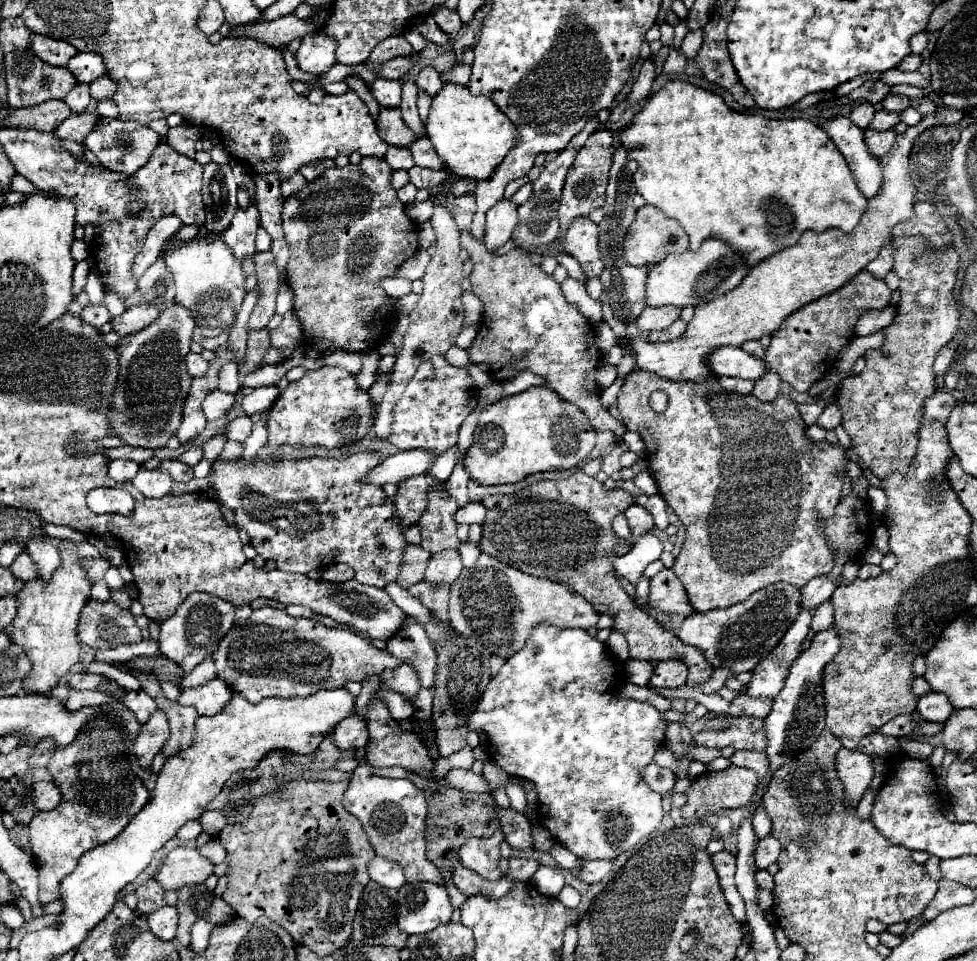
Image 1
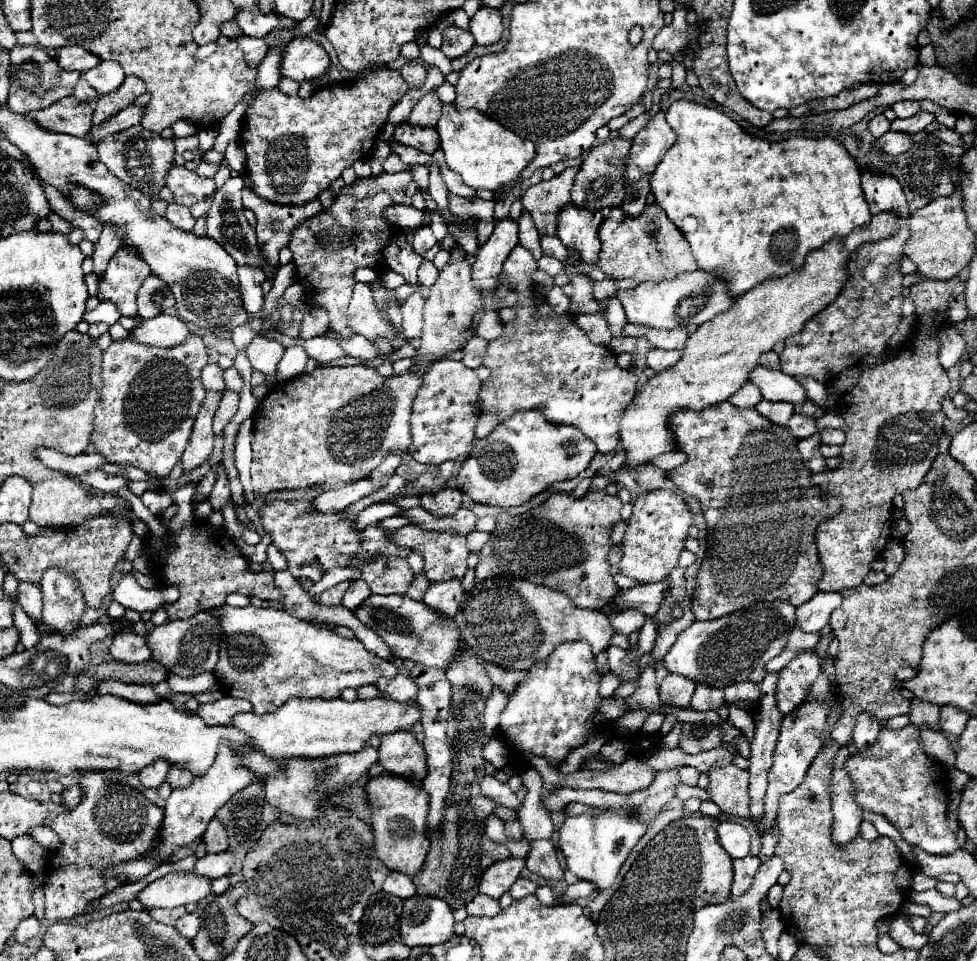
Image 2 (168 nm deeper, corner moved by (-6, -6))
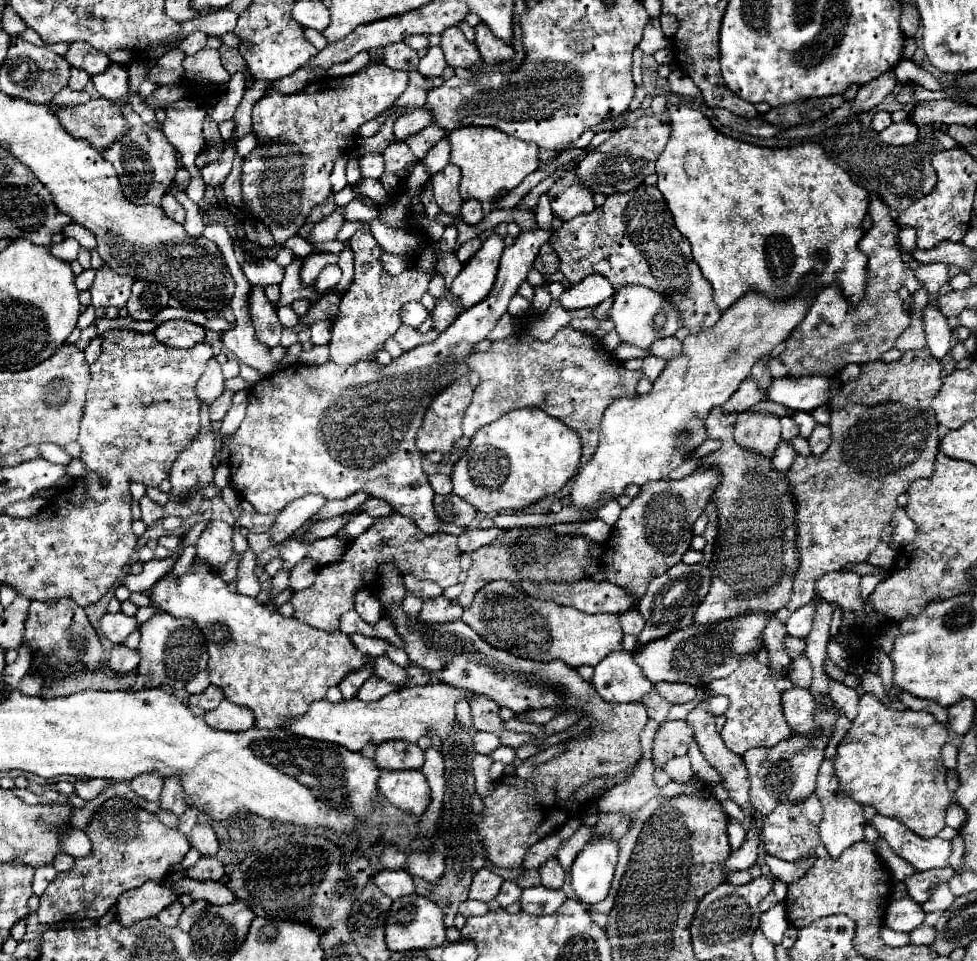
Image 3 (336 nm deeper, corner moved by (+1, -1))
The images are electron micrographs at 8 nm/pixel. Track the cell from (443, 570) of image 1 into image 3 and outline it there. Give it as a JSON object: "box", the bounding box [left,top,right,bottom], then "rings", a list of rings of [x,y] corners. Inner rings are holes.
{"box":[419,597,461,625],"rings":[[[445,597],[429,599],[423,603],[419,619],[423,619],[425,625],[437,625],[437,623],[447,623],[447,621],[457,621],[461,619],[461,609],[457,605],[451,605]]]}

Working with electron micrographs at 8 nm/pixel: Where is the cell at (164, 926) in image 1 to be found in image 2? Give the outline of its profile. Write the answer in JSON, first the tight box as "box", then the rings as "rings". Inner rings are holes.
{"box":[176,914,200,940],"rings":[[[184,914],[184,916],[178,918],[178,922],[176,922],[178,934],[184,936],[184,938],[188,938],[188,940],[194,938],[194,934],[198,932],[198,928],[200,928],[200,918],[198,918],[198,914]]]}

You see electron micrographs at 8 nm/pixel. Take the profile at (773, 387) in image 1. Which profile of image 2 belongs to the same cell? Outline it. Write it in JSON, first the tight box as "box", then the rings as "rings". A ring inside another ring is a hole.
{"box":[756,400,794,426],"rings":[[[762,400],[756,404],[756,410],[770,418],[772,422],[780,424],[780,426],[786,426],[786,422],[790,420],[792,412],[794,412],[794,406],[790,402],[770,402],[770,400]]]}

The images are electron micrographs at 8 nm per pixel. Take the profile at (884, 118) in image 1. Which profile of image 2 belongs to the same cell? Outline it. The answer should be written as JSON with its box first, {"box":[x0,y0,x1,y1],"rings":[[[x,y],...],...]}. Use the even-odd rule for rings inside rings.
{"box":[890,110,934,134],"rings":[[[920,110],[918,114],[914,114],[914,116],[906,118],[906,120],[900,120],[900,118],[892,120],[892,122],[890,122],[890,130],[892,130],[892,132],[908,132],[908,134],[916,134],[916,132],[924,130],[924,128],[926,128],[928,124],[932,124],[932,122],[934,122],[934,114]]]}

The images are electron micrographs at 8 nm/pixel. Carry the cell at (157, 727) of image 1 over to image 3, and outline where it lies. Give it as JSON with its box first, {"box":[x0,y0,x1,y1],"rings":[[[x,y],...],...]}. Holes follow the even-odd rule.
{"box":[129,773,163,801],"rings":[[[143,773],[143,775],[135,777],[135,781],[131,781],[129,785],[135,791],[135,795],[139,795],[139,797],[143,797],[147,801],[159,801],[163,781],[159,781],[159,777],[155,777],[155,775]]]}

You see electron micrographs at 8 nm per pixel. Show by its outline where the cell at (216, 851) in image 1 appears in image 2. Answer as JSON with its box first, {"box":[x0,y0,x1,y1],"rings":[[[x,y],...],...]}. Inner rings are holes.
{"box":[196,850,234,878],"rings":[[[230,850],[226,852],[218,852],[218,854],[206,854],[202,858],[198,858],[196,862],[196,872],[200,876],[208,876],[208,878],[220,878],[220,876],[228,876],[230,870],[234,866],[234,854]]]}

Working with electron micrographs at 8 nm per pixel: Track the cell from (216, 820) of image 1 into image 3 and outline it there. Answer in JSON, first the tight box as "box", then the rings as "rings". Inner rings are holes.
{"box":[191,825,219,857],"rings":[[[195,825],[191,831],[191,847],[195,847],[203,857],[215,857],[219,841],[211,825]]]}

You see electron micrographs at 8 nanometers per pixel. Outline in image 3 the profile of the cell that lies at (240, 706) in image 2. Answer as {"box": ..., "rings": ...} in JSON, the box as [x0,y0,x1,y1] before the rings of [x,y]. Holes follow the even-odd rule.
{"box":[203,699,253,733],"rings":[[[227,699],[217,709],[207,713],[203,719],[209,727],[219,729],[219,731],[237,733],[237,731],[247,731],[253,727],[253,713],[247,707],[235,705]]]}

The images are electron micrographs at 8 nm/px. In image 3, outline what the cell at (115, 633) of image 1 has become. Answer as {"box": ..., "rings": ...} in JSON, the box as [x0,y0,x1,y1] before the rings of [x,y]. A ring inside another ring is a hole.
{"box":[107,645,139,673],"rings":[[[115,645],[107,665],[115,671],[115,673],[131,673],[137,669],[139,665],[139,653],[125,647],[125,645]]]}

